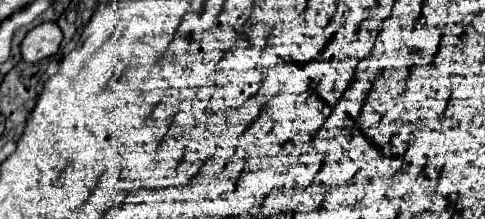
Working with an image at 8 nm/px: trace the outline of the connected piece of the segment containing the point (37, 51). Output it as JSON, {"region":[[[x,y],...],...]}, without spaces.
{"region":[[[42,23],[34,27],[22,41],[22,59],[26,63],[38,63],[54,57],[62,41],[62,31],[56,23]]]}

